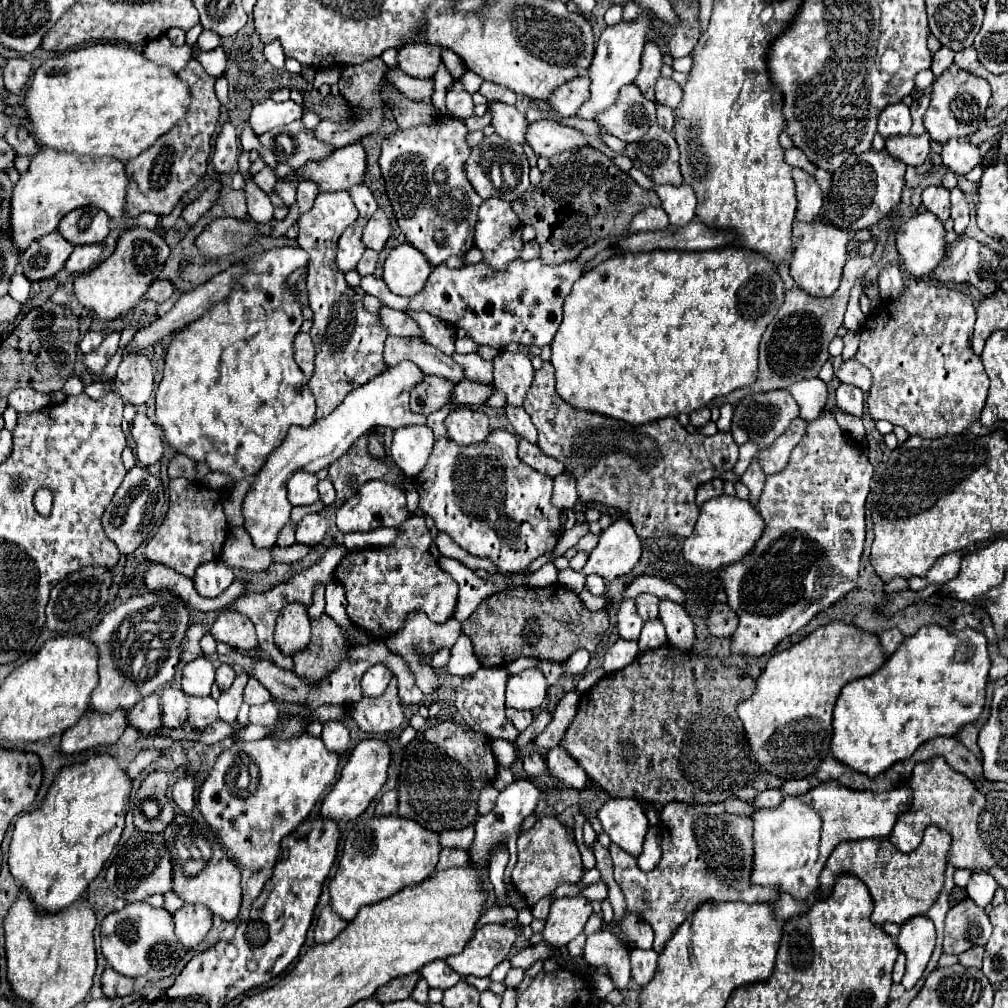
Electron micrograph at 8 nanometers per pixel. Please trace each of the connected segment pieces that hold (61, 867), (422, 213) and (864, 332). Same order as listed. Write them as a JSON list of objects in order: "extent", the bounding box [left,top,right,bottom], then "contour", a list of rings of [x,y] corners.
[{"extent":[9,754,129,914],"contour":[[[97,754],[83,764],[61,768],[41,806],[17,818],[9,868],[41,912],[55,914],[67,908],[97,878],[125,828],[129,794],[127,772],[111,754]]]},{"extent":[379,116,483,266],"contour":[[[439,116],[429,126],[415,126],[391,134],[381,146],[379,164],[397,224],[407,242],[411,242],[431,266],[439,266],[451,256],[465,256],[473,246],[477,210],[483,200],[463,172],[469,156],[465,134],[467,128],[461,120]]]},{"extent":[855,278,989,438],"contour":[[[917,278],[909,280],[895,300],[885,300],[861,326],[861,342],[855,354],[855,360],[873,374],[873,386],[867,396],[871,418],[889,420],[895,426],[903,426],[911,436],[921,438],[961,434],[979,420],[989,390],[989,378],[981,358],[971,350],[969,340],[973,336],[973,324],[975,308],[969,296],[945,286],[925,284]]]}]

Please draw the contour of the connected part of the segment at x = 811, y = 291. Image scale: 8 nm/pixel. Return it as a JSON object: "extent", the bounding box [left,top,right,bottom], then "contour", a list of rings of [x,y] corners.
{"extent":[791,220,849,296],"contour":[[[815,220],[811,224],[795,224],[793,226],[793,258],[791,258],[791,276],[795,284],[807,292],[809,296],[831,296],[841,282],[843,266],[847,262],[847,244],[849,234],[841,228],[835,228],[831,224],[825,224],[821,220]]]}

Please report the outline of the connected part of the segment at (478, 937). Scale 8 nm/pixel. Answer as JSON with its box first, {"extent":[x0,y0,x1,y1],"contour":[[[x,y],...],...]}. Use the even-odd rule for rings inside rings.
{"extent":[447,924,517,976],"contour":[[[486,924],[476,930],[475,940],[467,943],[467,950],[463,948],[461,954],[449,956],[447,962],[459,976],[489,976],[491,970],[509,956],[517,937],[516,928]]]}

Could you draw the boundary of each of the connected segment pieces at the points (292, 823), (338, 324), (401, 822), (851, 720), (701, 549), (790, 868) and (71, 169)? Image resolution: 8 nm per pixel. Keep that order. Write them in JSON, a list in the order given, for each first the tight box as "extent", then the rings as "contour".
[{"extent":[199,732,339,870],"contour":[[[307,732],[289,740],[277,740],[267,736],[255,742],[233,742],[219,754],[213,770],[201,784],[199,810],[205,822],[217,830],[229,856],[239,866],[261,870],[277,860],[281,840],[289,836],[311,814],[321,794],[335,778],[337,760],[339,760],[337,752],[327,750],[321,738],[315,738]]]},{"extent":[299,192,387,418],"contour":[[[321,192],[313,208],[299,218],[299,246],[309,254],[307,290],[313,310],[311,338],[317,348],[315,372],[311,376],[311,390],[317,400],[317,416],[323,418],[343,402],[353,390],[383,372],[383,344],[387,328],[381,324],[379,314],[365,310],[361,296],[345,282],[345,274],[335,264],[337,240],[347,226],[357,218],[357,208],[347,192]]]},{"extent":[329,816,439,920],"contour":[[[401,816],[361,818],[349,832],[335,876],[329,882],[331,906],[343,920],[353,920],[361,906],[381,902],[405,886],[423,882],[439,862],[439,834]]]},{"extent":[833,624,991,778],"contour":[[[935,624],[921,628],[915,636],[907,638],[877,672],[851,680],[843,686],[833,708],[833,756],[847,768],[875,778],[895,762],[909,758],[923,742],[937,736],[955,736],[961,726],[973,722],[981,714],[989,668],[991,662],[983,634],[971,628],[951,632]]]},{"extent":[681,494,763,572],"contour":[[[721,494],[719,498],[707,500],[707,504],[701,506],[701,514],[695,524],[695,530],[689,538],[683,540],[681,554],[687,562],[697,566],[699,570],[715,572],[723,566],[737,562],[747,552],[751,552],[751,548],[755,546],[755,540],[759,540],[761,534],[763,534],[763,518],[759,516],[759,512],[751,508],[747,500]]]},{"extent":[751,782,913,900],"contour":[[[827,782],[811,788],[807,794],[787,796],[777,808],[753,812],[755,864],[751,882],[759,886],[779,884],[795,900],[807,900],[819,888],[819,874],[829,854],[841,842],[889,836],[899,816],[909,810],[911,796],[913,790],[909,786],[875,794],[851,792],[841,784]]]},{"extent":[9,146,127,252],"contour":[[[39,146],[39,152],[35,154],[35,158],[31,158],[31,162],[33,166],[25,174],[21,174],[11,198],[9,236],[17,252],[27,250],[35,238],[43,236],[41,232],[53,232],[65,214],[87,204],[105,210],[113,220],[127,222],[127,216],[123,214],[127,174],[119,160],[79,158],[69,152]]]}]

